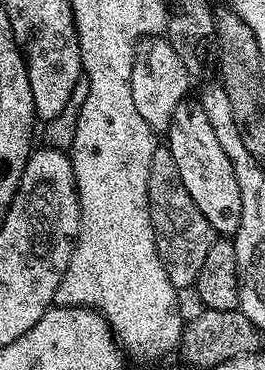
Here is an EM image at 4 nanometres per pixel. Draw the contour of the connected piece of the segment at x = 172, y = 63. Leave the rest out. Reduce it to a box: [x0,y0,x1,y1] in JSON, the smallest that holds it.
[131,36,190,132]

